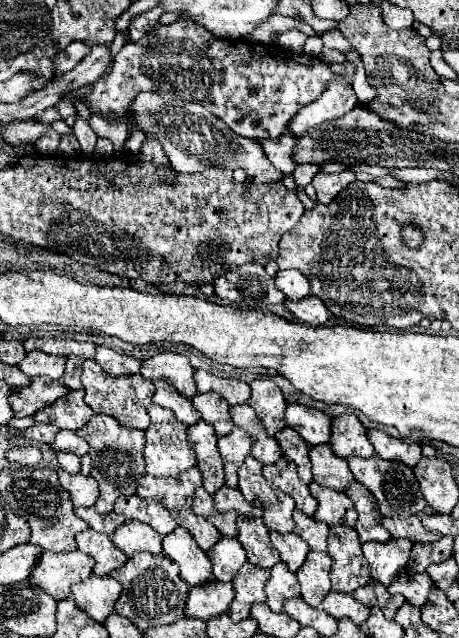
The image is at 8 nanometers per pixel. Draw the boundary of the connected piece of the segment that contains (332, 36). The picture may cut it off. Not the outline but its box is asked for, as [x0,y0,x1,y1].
[318,28,350,52]

